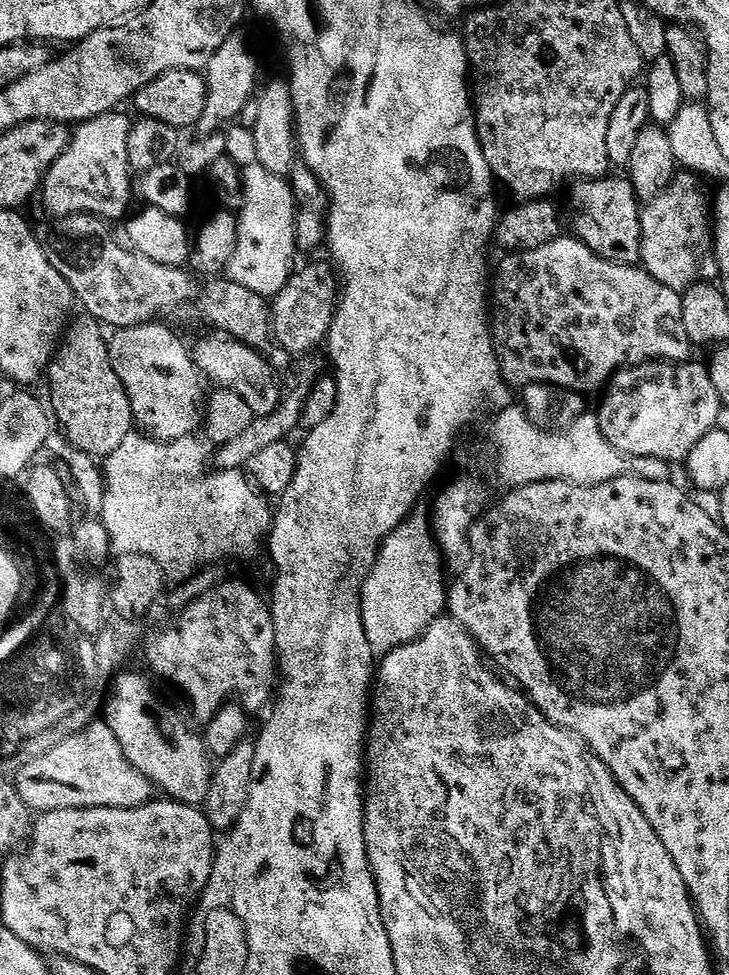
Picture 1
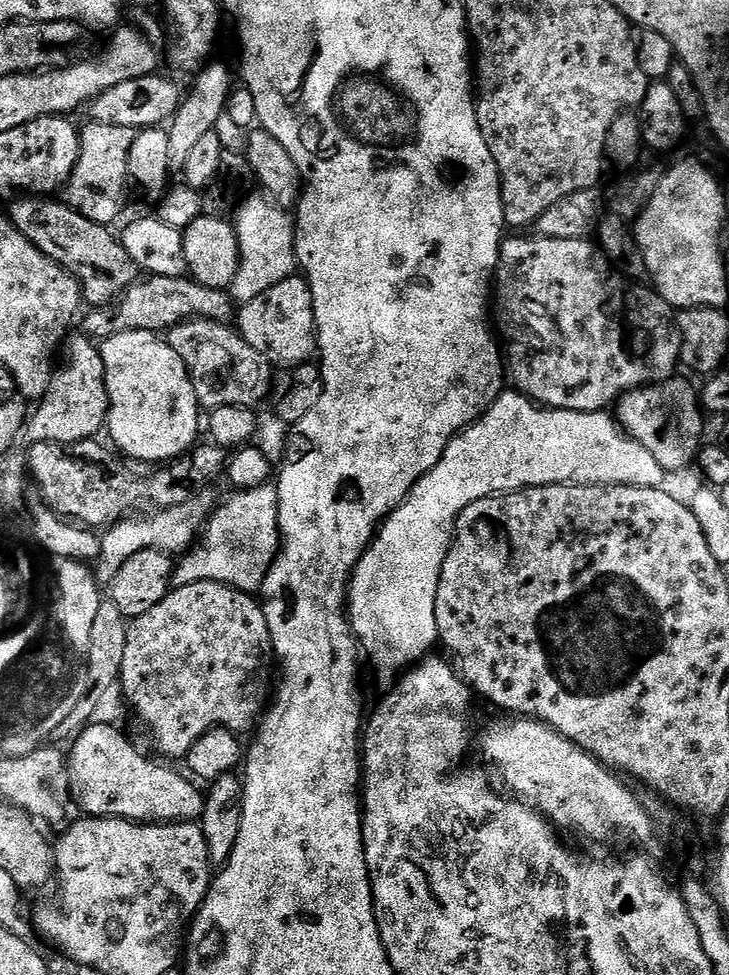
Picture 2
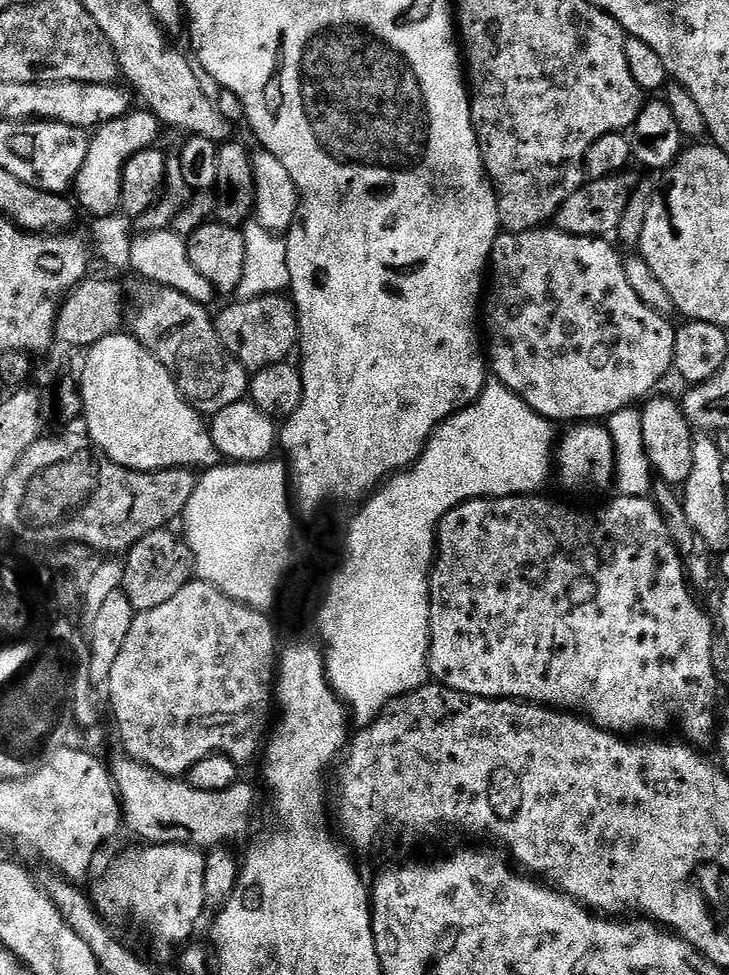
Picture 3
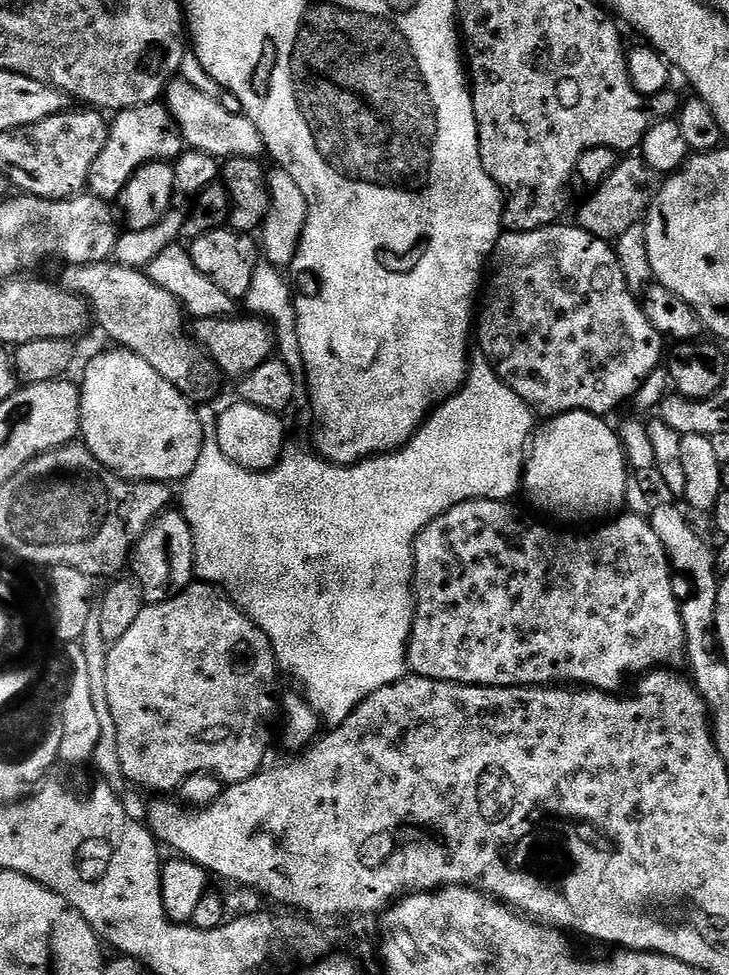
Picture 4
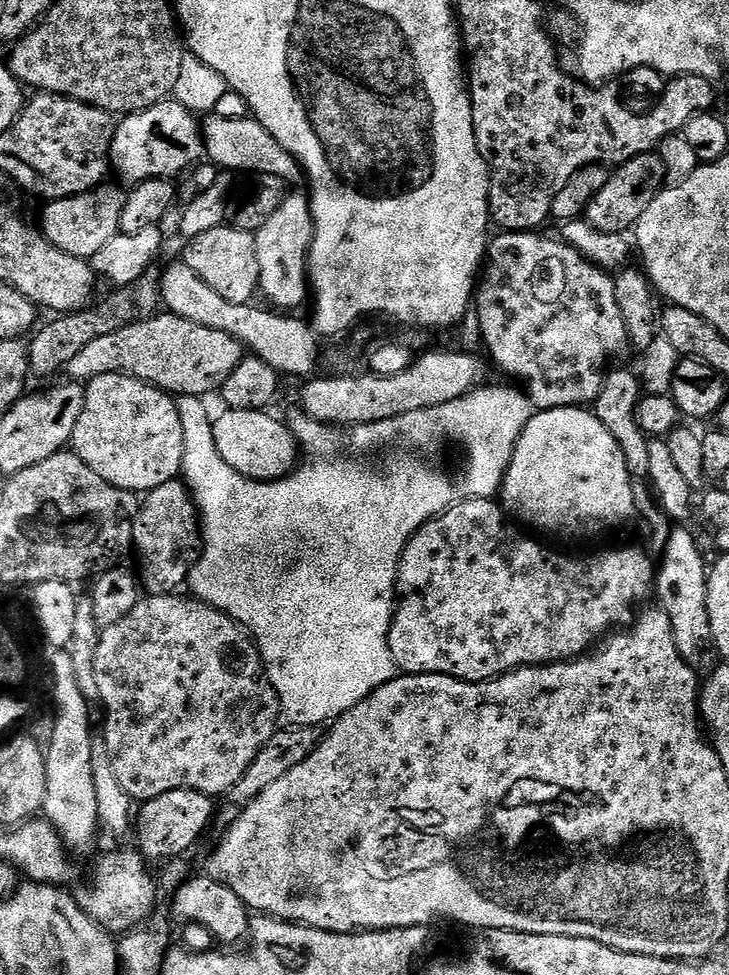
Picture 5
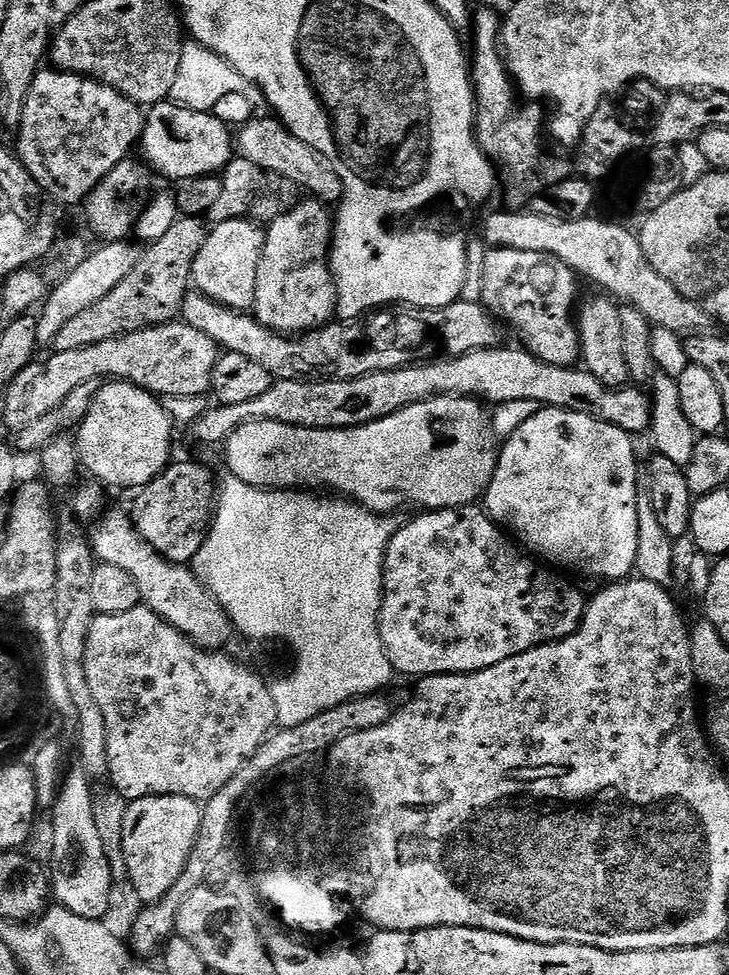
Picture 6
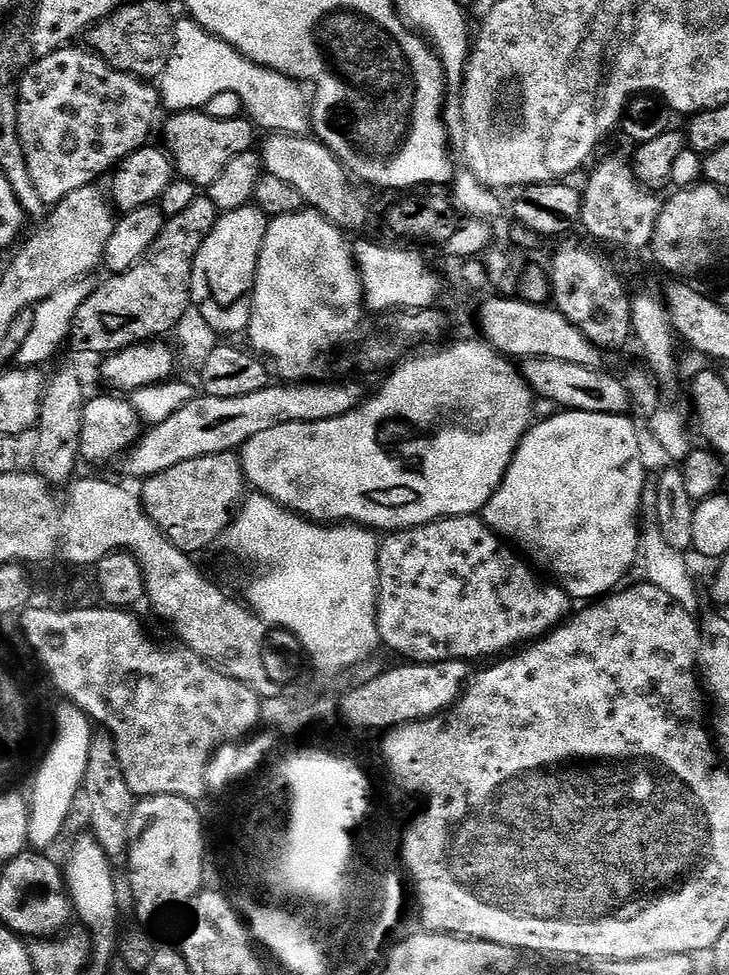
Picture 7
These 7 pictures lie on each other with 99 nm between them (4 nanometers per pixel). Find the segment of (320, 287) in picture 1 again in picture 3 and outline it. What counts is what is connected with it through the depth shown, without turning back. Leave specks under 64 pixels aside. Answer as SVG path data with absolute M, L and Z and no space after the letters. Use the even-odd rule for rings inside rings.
M265 295L253 300L237 299L236 304L228 304L219 313L215 313L216 333L222 342L222 346L231 354L242 367L255 370L265 368L271 364L283 364L289 359L291 352L295 353L298 348L300 324L296 321L295 307L287 295Z

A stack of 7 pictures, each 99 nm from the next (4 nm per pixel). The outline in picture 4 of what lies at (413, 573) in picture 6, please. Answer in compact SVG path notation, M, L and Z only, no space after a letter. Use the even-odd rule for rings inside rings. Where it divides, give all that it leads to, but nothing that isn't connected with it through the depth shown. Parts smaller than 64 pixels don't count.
M467 500L446 510L446 514L430 522L430 526L424 528L424 533L416 537L416 548L412 552L414 611L412 633L408 639L408 668L415 675L451 684L473 684L479 688L527 688L571 682L598 692L616 694L621 691L619 688L627 676L636 678L665 666L685 663L681 601L676 600L676 592L672 589L674 572L669 565L667 550L645 517L620 514L597 527L600 528L597 532L575 536L572 530L555 532L544 524L532 524L531 518L523 516L514 505L503 500Z

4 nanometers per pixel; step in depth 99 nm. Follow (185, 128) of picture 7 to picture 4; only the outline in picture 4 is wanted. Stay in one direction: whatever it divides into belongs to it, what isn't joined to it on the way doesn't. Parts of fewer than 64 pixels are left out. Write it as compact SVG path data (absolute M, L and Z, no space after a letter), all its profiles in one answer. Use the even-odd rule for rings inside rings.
M157 102L117 112L108 130L106 146L102 146L102 154L94 158L94 166L88 175L87 191L100 200L119 201L126 182L130 182L132 175L143 164L151 164L155 160L174 162L185 148L184 139L163 103Z

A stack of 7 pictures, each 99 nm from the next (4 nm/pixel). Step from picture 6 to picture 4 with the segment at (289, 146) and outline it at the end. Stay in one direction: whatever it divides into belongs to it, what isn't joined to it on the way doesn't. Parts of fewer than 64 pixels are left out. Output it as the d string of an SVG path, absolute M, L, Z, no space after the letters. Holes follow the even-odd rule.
M177 78L169 84L166 107L185 145L193 152L205 152L221 162L235 156L254 160L265 155L264 139L258 134L254 122L250 122L243 114L230 114L215 95L197 92L183 78Z

